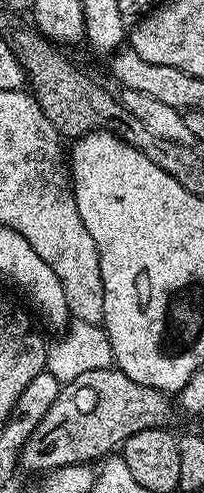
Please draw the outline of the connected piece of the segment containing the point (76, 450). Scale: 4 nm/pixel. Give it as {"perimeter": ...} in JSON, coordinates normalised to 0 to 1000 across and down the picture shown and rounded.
{"perimeter":[[[569,742],[431,751],[431,759],[304,779],[275,815],[255,815],[235,840],[196,848],[196,864],[118,897],[103,947],[221,961],[284,947],[495,935],[632,884],[730,868],[814,868],[853,836],[858,822],[819,797],[647,775]]]}

